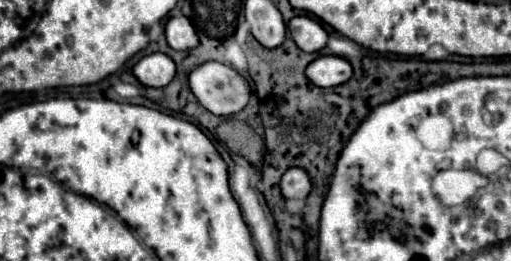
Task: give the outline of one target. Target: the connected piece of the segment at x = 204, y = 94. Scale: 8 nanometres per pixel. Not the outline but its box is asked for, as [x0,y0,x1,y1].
[189,61,249,115]

